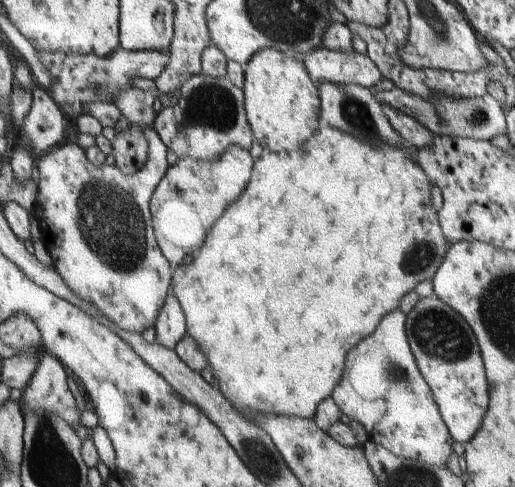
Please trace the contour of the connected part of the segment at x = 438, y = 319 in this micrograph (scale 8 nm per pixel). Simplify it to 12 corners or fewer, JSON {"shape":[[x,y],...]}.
{"shape":[[433,294],[406,315],[419,372],[458,446],[481,428],[477,338]]}

